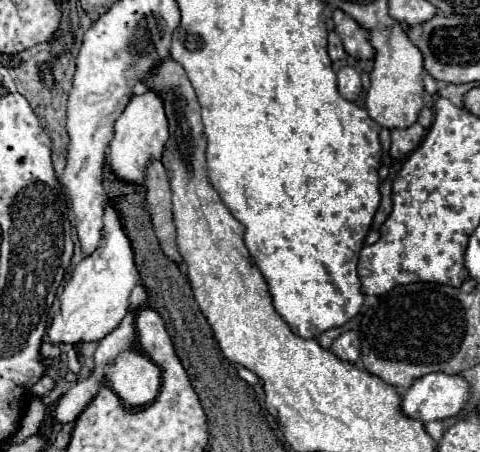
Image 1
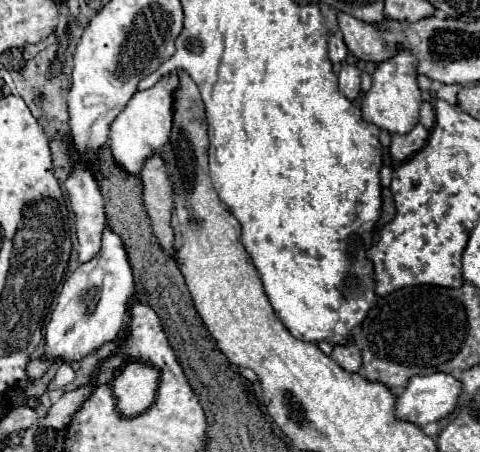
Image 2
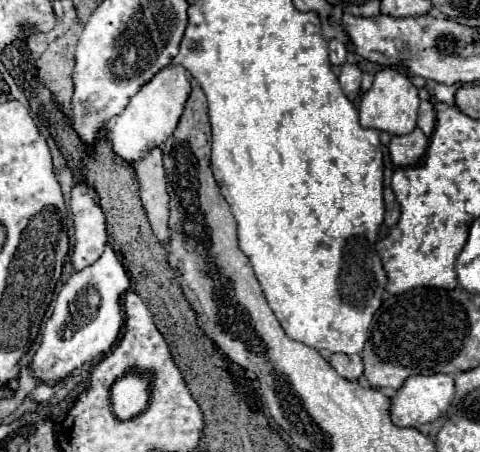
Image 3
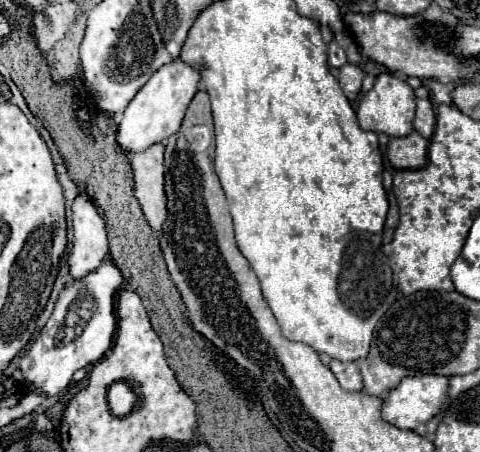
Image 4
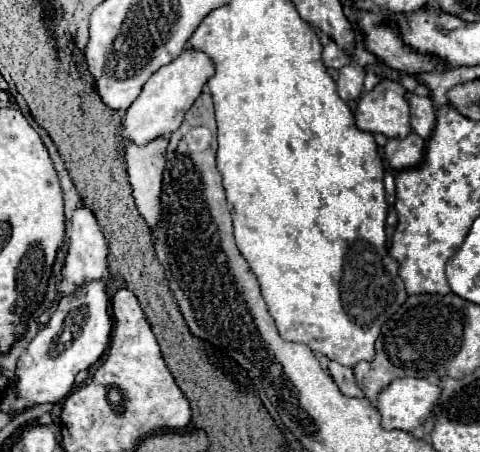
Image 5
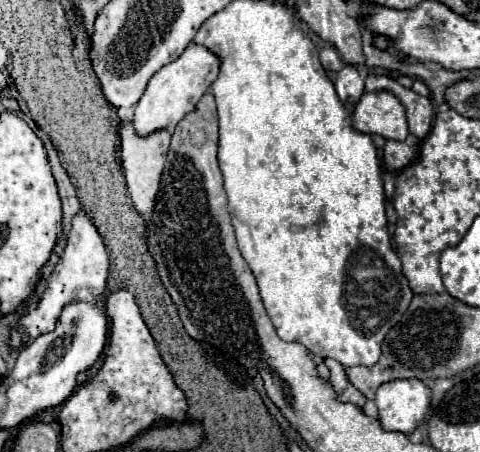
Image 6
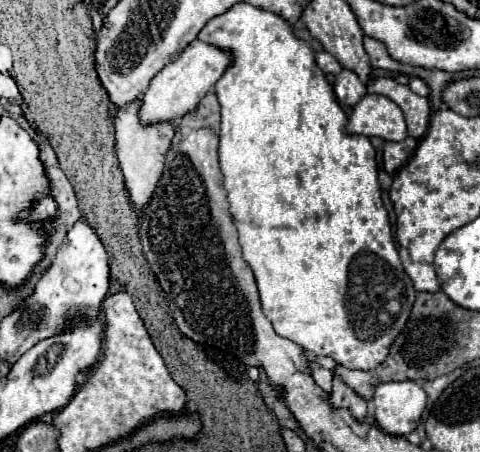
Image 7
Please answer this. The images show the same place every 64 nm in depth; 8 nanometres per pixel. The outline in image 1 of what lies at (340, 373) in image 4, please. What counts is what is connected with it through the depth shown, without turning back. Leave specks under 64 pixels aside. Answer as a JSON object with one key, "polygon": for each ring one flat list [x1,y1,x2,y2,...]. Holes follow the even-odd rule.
{"polygon":[[348,330,344,334,340,334,330,348,338,358,348,360,348,362,356,362,360,356,360,340,358,334,354,330]]}

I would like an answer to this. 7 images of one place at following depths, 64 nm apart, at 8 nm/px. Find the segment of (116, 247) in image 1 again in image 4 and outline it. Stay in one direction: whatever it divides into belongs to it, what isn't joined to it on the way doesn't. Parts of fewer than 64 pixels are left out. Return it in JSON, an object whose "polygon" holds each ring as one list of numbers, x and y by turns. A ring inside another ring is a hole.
{"polygon":[[104,258,104,264,100,264,96,272,74,280,60,292,50,320,40,330,40,336,36,338,32,348,20,358,24,386,28,390,54,396,70,384,76,370,92,366,110,350,116,332,114,294,118,294,122,286,122,272,110,258]]}

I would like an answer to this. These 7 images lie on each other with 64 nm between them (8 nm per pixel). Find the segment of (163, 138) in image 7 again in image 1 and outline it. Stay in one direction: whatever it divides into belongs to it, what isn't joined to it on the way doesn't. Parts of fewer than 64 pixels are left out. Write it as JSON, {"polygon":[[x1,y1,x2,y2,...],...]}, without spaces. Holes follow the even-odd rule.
{"polygon":[[152,162,146,172,144,180,146,188,146,202,152,214,152,224,164,254,182,266,182,256,176,248,176,228,172,222,172,200,170,200,170,182,162,162]]}

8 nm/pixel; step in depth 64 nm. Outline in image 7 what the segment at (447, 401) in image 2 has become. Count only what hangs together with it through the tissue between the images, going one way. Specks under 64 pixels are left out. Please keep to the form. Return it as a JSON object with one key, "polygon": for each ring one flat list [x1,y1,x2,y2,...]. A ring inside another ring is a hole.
{"polygon":[[412,380,384,382,376,388,376,422,394,436,406,436,416,430,426,408,426,392]]}

